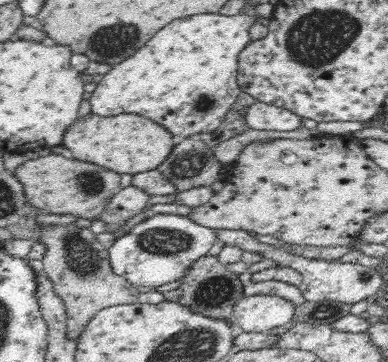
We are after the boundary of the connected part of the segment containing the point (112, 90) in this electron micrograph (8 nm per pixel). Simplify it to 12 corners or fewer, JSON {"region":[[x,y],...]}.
{"region":[[251,16],[173,20],[91,93],[176,139],[223,126]]}

